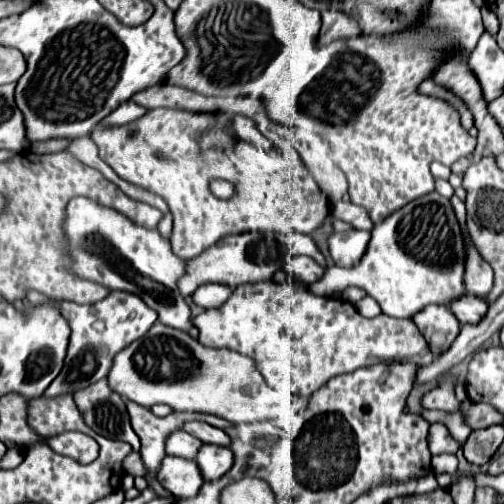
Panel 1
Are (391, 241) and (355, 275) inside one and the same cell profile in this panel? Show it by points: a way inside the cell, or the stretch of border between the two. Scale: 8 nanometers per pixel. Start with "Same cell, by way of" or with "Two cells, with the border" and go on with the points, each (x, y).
Same cell, by way of (373, 257), (364, 266)

